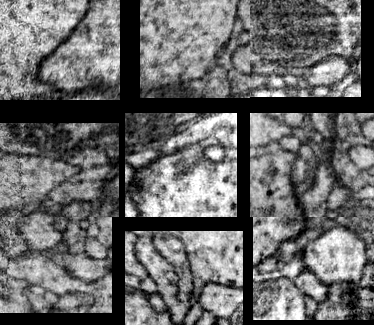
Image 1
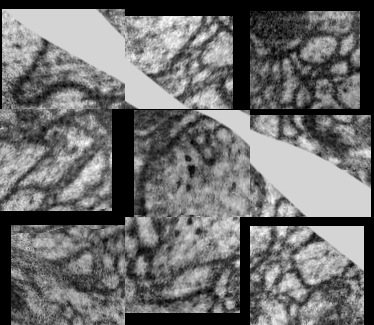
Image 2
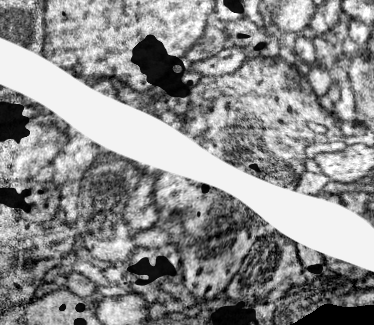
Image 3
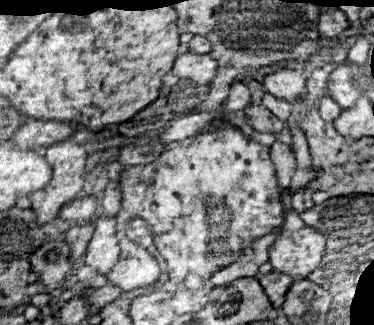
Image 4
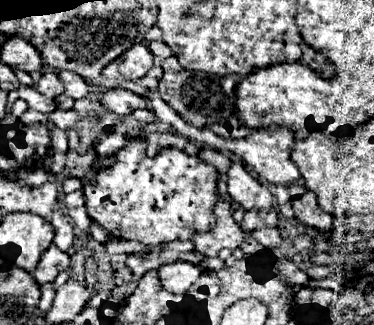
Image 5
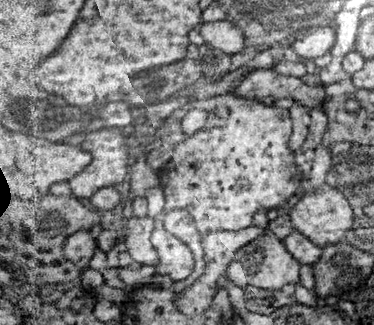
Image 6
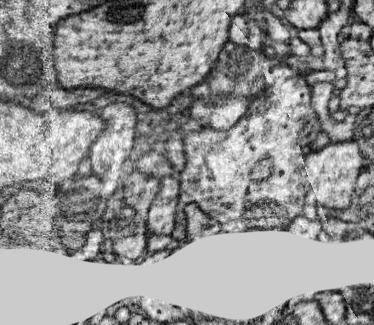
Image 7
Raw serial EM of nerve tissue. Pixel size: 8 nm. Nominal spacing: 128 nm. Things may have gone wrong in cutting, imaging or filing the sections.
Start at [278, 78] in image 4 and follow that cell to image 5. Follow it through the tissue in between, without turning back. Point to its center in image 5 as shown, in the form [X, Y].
[16, 53]

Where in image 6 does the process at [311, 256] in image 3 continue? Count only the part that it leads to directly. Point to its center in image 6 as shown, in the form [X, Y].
[307, 253]

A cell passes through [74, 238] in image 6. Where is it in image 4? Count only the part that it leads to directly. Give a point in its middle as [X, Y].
[52, 260]

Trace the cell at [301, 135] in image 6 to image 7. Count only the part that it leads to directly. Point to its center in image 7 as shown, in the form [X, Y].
[316, 77]

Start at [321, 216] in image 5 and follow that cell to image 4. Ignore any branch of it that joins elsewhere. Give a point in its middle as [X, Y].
[78, 210]

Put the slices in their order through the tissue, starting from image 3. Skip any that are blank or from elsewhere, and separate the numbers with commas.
3, 7, 4, 6, 1, 2, 5

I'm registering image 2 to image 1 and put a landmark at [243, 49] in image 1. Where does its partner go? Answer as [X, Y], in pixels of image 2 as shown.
[212, 37]

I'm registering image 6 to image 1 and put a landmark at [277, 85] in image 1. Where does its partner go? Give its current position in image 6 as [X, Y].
[276, 57]

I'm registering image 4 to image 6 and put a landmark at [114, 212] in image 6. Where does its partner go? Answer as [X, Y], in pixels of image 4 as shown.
[72, 226]

